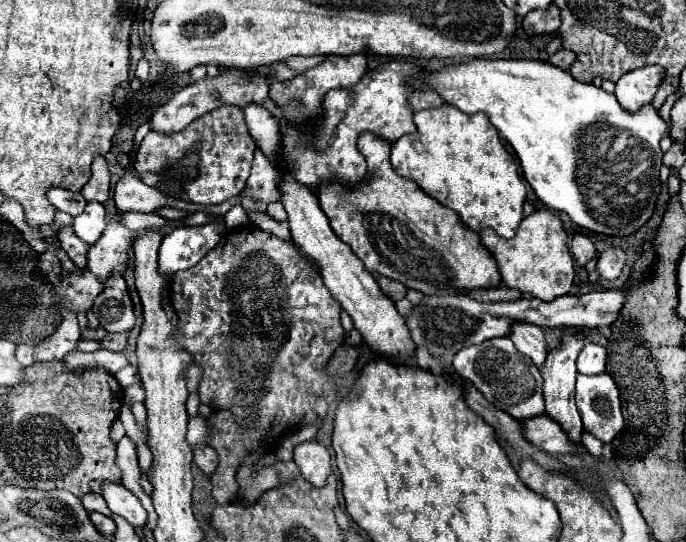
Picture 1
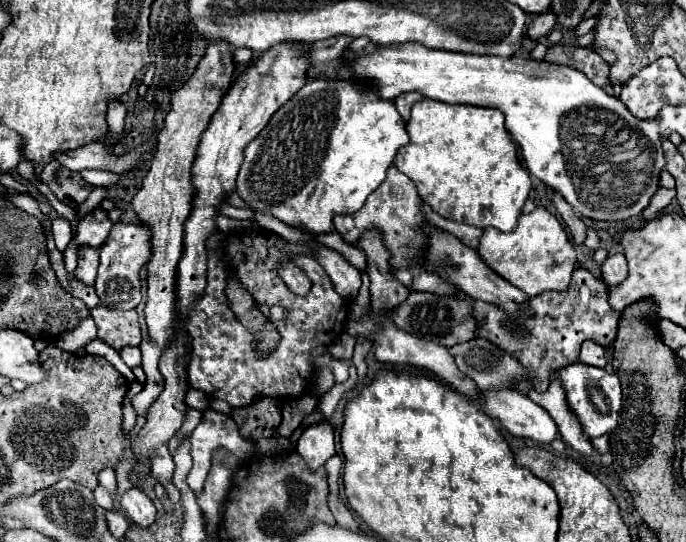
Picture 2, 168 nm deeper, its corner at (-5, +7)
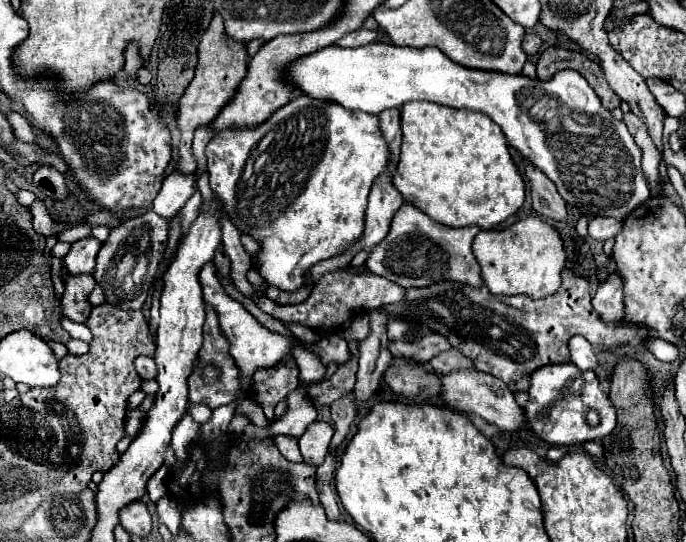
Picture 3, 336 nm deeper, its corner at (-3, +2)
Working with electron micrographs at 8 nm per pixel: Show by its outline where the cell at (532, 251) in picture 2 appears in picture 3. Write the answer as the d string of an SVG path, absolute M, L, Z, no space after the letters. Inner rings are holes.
M527 217L503 231L481 231L473 241L473 255L481 267L481 279L493 295L527 295L541 299L561 285L565 251L559 233L539 217Z

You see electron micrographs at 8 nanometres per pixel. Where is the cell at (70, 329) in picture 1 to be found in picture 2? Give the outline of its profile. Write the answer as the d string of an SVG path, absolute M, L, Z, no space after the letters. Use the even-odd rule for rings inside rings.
M95 208L91 214L85 214L81 220L79 220L79 226L77 226L77 236L75 240L67 246L65 250L65 270L69 276L73 276L73 270L75 270L75 262L77 262L77 250L79 246L87 244L91 248L99 248L109 232L113 228L113 222L109 220L107 212L103 208Z

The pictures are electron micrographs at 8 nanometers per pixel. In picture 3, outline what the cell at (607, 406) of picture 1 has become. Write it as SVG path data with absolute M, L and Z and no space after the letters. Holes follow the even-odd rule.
M571 363L535 369L529 377L529 401L523 409L527 429L553 445L577 445L593 439L599 441L617 425L615 409L611 409L609 397L599 389L597 375L593 371L581 371Z

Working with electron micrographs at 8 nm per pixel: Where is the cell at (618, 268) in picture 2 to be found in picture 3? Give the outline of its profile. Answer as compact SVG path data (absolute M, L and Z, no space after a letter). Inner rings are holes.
M613 273L605 283L599 285L595 297L593 297L593 307L599 313L601 321L607 325L619 325L623 323L623 287L619 281L619 275Z

